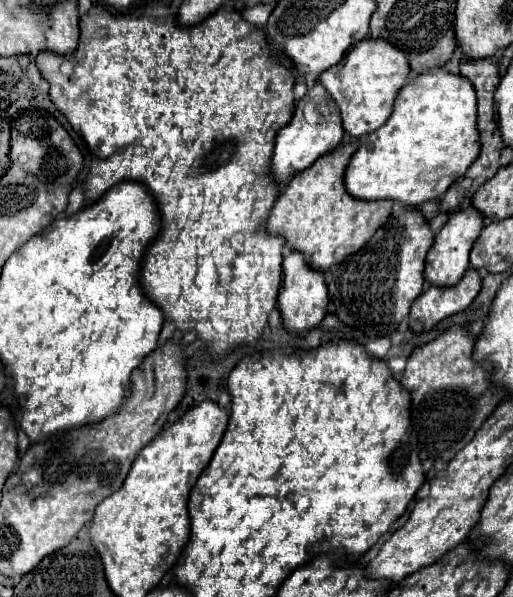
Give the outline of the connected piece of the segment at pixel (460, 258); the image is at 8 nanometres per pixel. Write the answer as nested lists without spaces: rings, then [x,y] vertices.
[[[472,206],[452,212],[448,222],[444,224],[444,228],[438,232],[432,248],[428,250],[426,270],[424,270],[426,282],[436,284],[436,286],[454,286],[454,284],[458,284],[462,280],[464,272],[468,270],[468,254],[470,254],[470,248],[472,248],[472,244],[478,238],[482,228],[484,228],[482,216]]]

